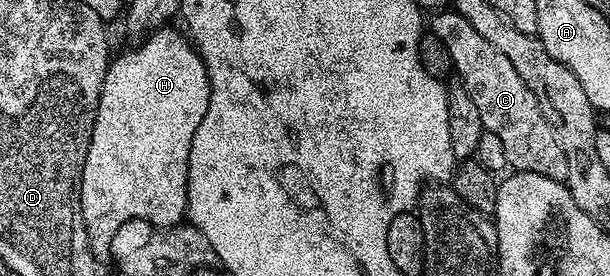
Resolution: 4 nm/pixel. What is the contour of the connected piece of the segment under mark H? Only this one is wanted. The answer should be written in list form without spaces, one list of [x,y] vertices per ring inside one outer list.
[[[165,26],[151,33],[145,44],[122,53],[117,60],[115,57],[109,63],[108,73],[102,82],[80,187],[88,244],[92,247],[92,255],[97,258],[111,253],[114,234],[129,222],[149,220],[156,224],[152,226],[164,230],[179,225],[185,219],[190,142],[194,142],[194,130],[198,130],[198,122],[206,118],[206,106],[210,106],[210,78],[204,59],[190,43],[189,37],[180,32],[175,32],[172,26]]]

